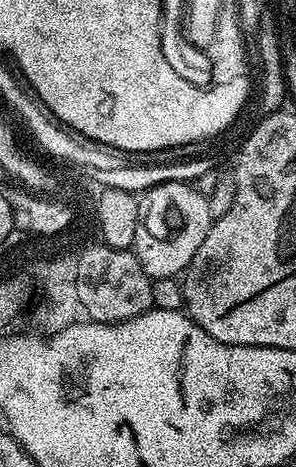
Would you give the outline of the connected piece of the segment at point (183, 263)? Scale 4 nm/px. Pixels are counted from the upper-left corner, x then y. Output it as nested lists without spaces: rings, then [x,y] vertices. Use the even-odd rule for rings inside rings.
[[[166,182],[138,195],[137,236],[133,251],[149,278],[182,275],[205,241],[212,224],[207,195],[186,182]]]

